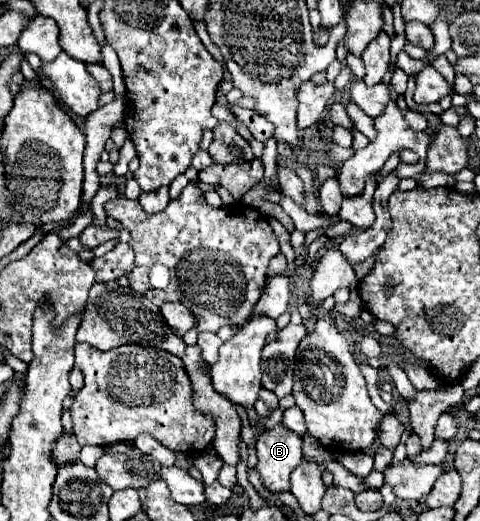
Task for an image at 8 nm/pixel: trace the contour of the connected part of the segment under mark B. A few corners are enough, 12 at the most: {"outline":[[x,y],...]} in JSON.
{"outline":[[277,424],[259,436],[255,470],[273,494],[289,492],[301,436]]}

